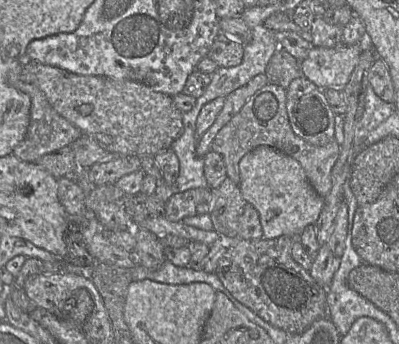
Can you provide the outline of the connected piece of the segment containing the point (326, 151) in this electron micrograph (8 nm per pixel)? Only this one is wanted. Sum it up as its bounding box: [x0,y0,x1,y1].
[211,83,340,198]

